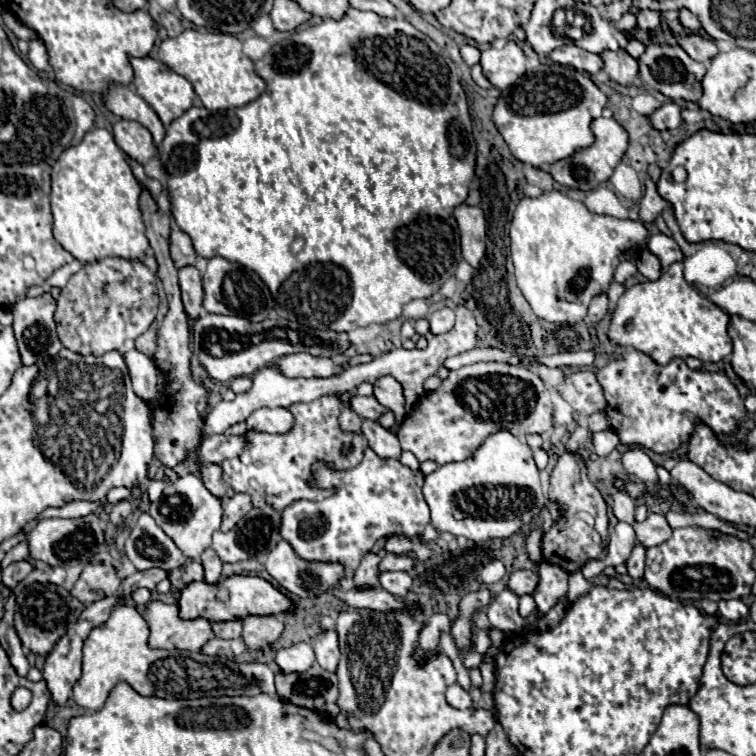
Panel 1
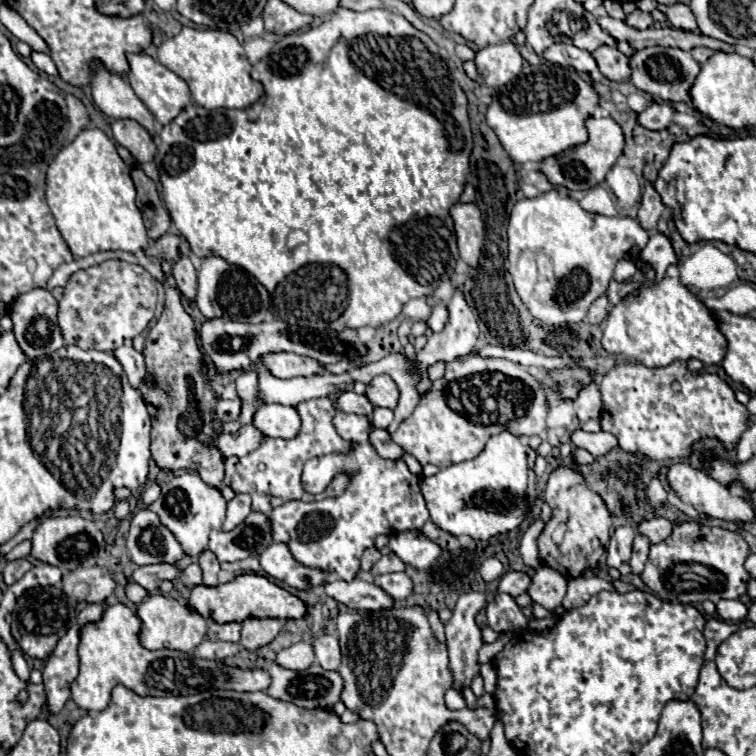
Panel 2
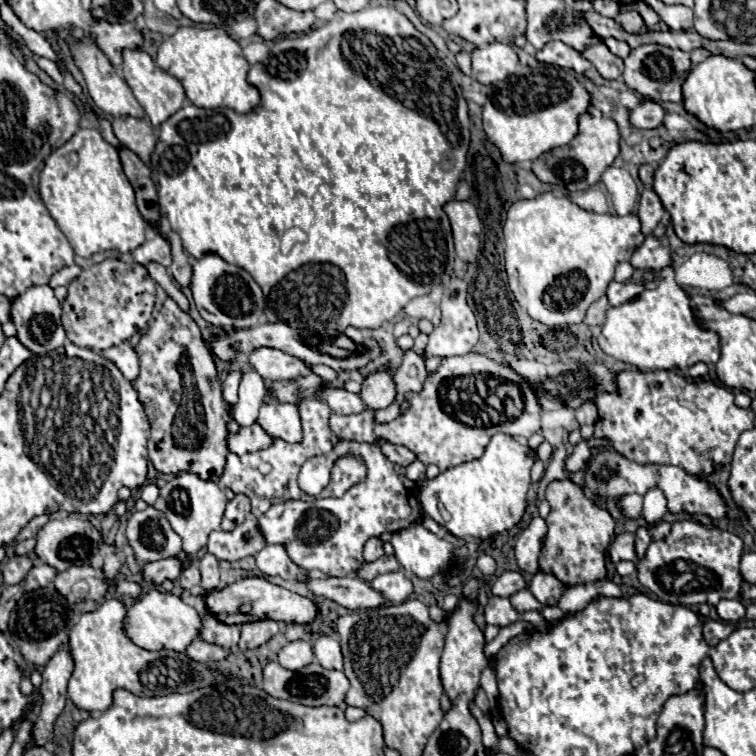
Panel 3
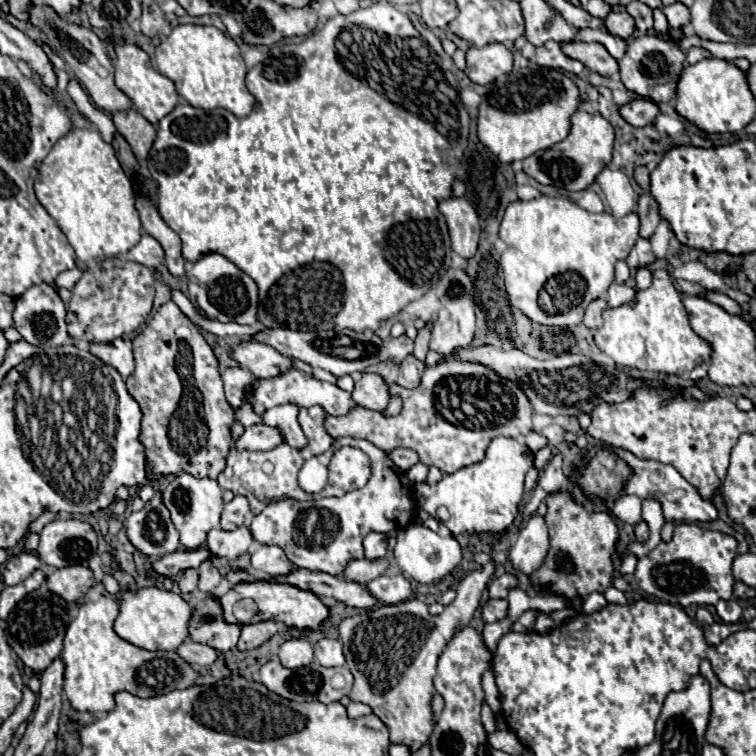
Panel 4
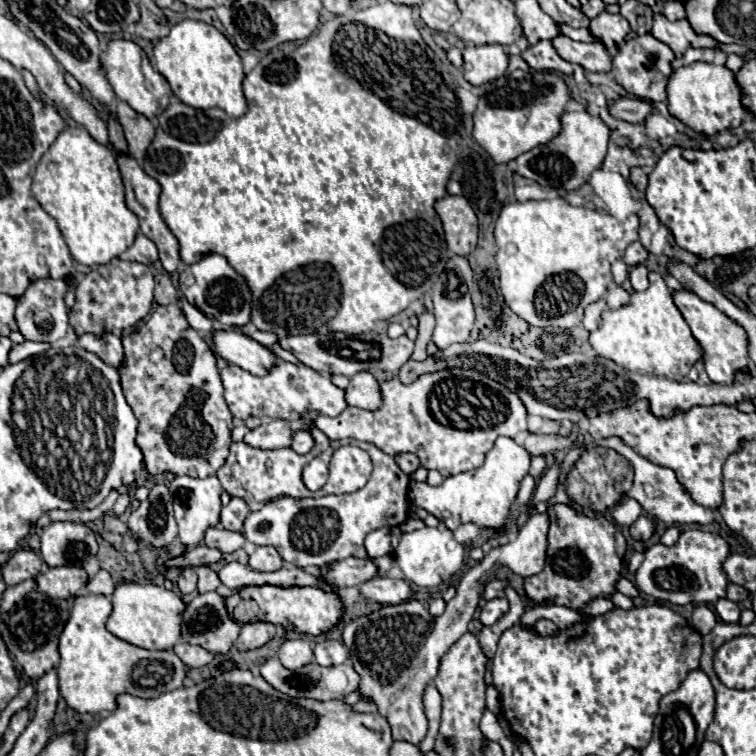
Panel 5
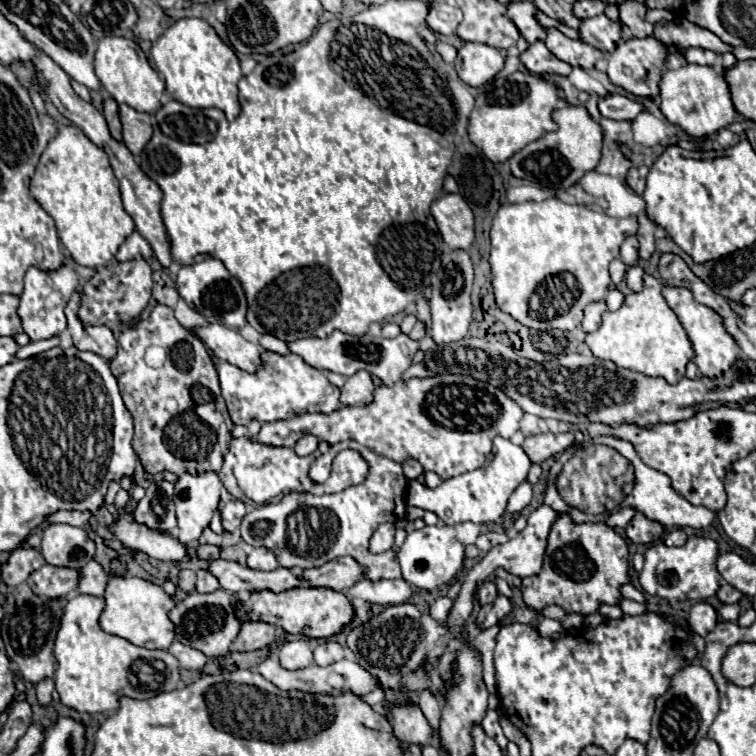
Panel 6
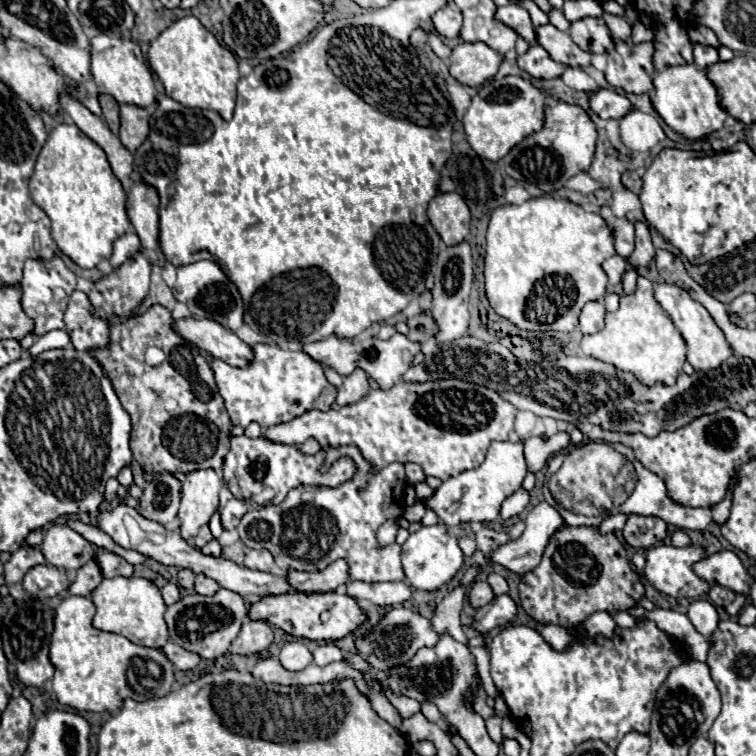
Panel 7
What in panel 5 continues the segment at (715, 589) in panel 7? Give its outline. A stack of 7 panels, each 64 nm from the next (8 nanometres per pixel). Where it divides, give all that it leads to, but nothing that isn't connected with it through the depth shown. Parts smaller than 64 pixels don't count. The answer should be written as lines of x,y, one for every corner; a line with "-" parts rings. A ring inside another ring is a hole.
728,584
728,594
726,594
726,598
728,600
732,600
732,602
742,602
742,600
746,600
746,598
750,598
752,594
746,590
746,588
742,588
742,586
738,586
738,584

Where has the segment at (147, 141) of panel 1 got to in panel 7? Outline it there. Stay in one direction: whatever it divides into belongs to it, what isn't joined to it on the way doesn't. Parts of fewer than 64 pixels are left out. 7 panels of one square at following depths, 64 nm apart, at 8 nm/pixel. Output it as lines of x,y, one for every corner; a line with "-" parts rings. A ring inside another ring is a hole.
120,106
120,140
134,154
150,134
150,114
144,108

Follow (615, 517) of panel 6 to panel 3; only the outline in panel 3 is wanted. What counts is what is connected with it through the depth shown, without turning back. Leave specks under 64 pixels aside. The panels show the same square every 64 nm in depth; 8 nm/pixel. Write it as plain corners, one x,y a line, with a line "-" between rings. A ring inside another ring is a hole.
628,494
620,500
620,508
626,516
638,518
642,514
642,496
640,494

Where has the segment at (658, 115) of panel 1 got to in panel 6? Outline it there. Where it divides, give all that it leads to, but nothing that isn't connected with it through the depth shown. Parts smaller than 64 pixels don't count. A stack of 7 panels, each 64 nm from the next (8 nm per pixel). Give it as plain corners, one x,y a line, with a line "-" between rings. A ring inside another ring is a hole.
610,94
610,96
602,98
598,108
600,108
602,116
606,116
606,118
628,120
628,122
632,122
640,112
644,112
644,106
640,102
634,102
620,94

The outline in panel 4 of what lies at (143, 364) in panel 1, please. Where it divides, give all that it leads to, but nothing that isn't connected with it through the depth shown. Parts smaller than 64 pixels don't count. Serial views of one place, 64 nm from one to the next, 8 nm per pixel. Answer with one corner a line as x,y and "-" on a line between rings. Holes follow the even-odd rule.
114,340
112,344
92,344
90,352
104,360
106,364
112,364
122,378
128,378
134,372
134,354
128,340

